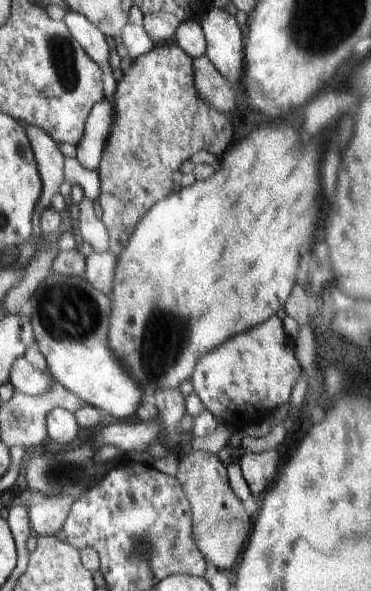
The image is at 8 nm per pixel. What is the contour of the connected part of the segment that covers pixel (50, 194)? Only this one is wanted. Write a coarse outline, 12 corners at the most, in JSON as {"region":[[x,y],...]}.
{"region":[[36,126],[26,135],[43,185],[35,219],[51,207],[64,181],[58,144]]}

